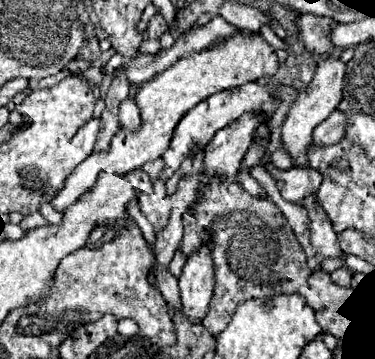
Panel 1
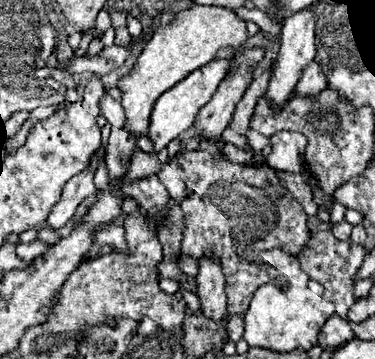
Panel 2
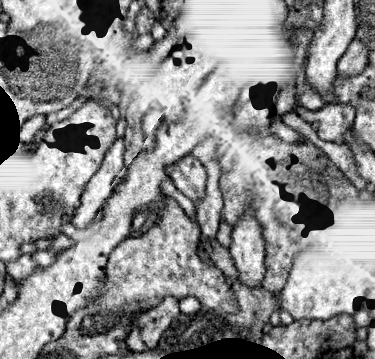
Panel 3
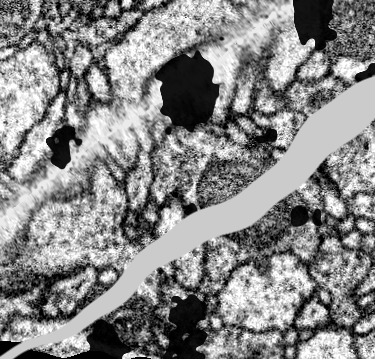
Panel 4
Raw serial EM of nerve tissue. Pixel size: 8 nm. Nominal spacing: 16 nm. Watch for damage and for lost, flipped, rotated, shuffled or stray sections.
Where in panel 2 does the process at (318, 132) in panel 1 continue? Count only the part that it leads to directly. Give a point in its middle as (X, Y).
(312, 84)

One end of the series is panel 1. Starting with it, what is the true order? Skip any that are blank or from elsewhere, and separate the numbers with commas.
1, 3, 4, 2

